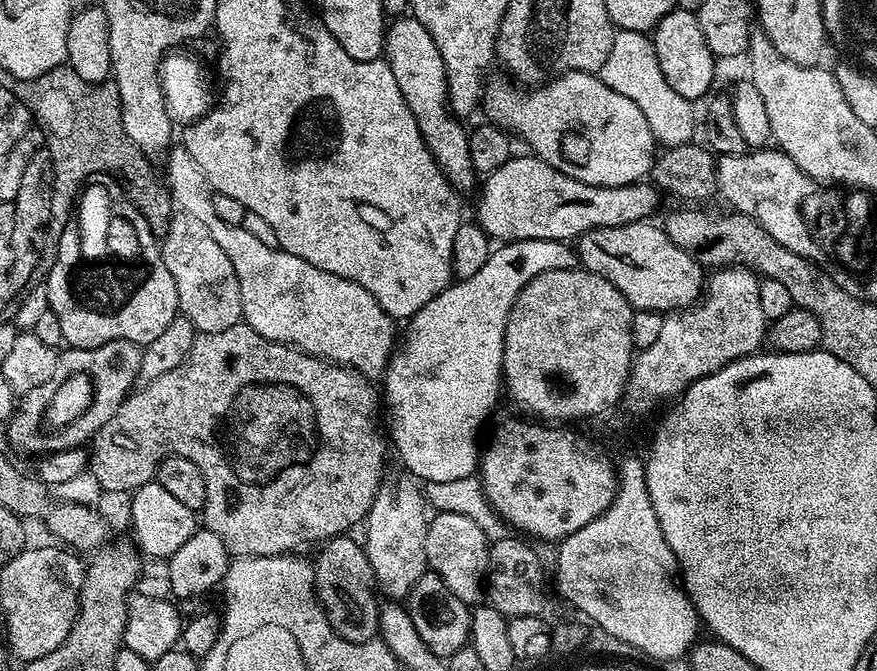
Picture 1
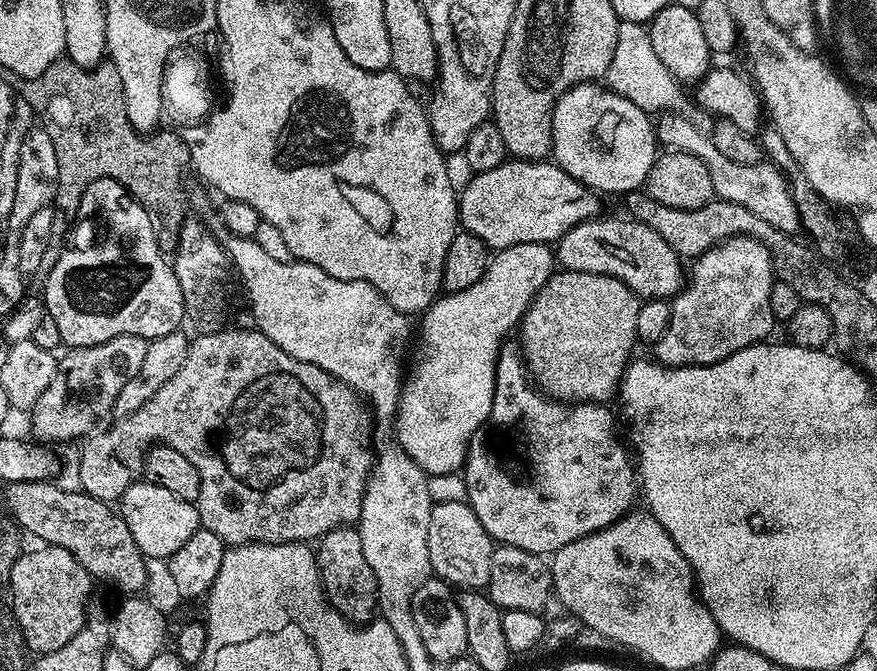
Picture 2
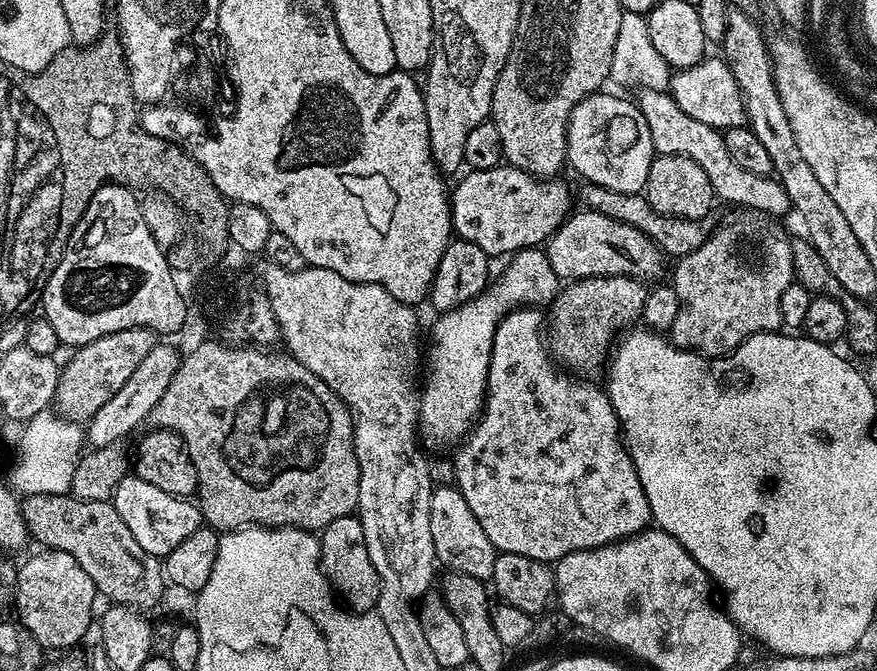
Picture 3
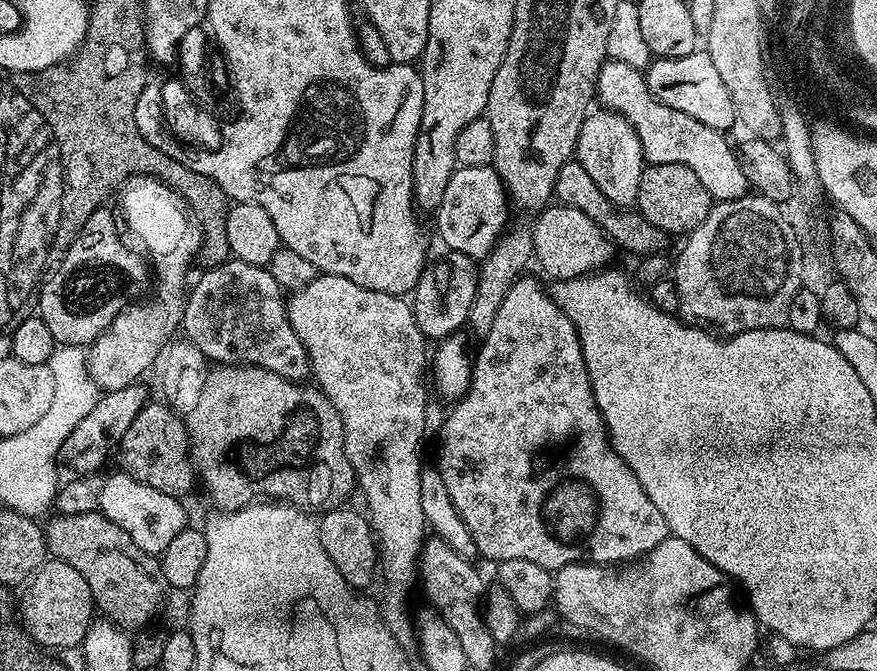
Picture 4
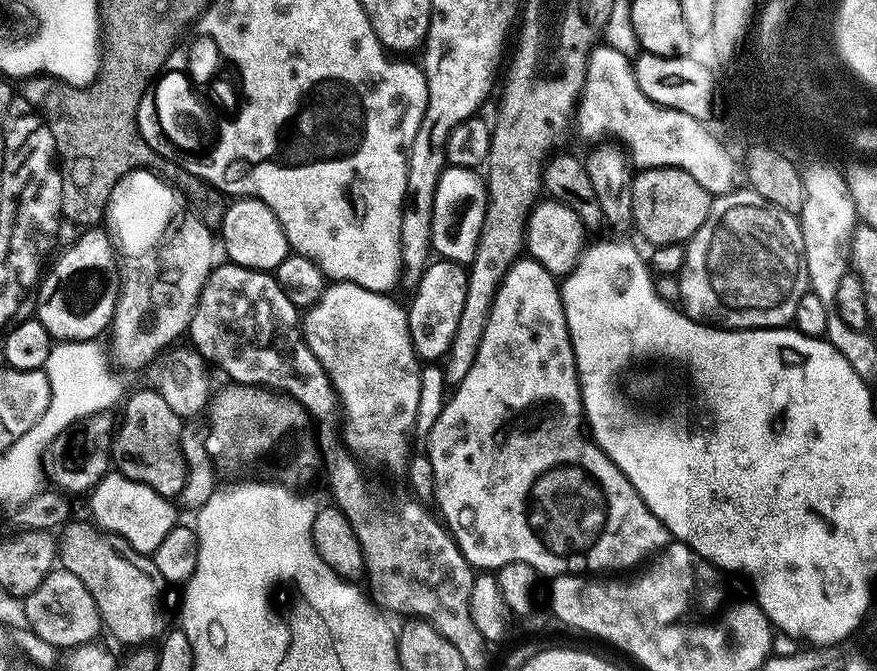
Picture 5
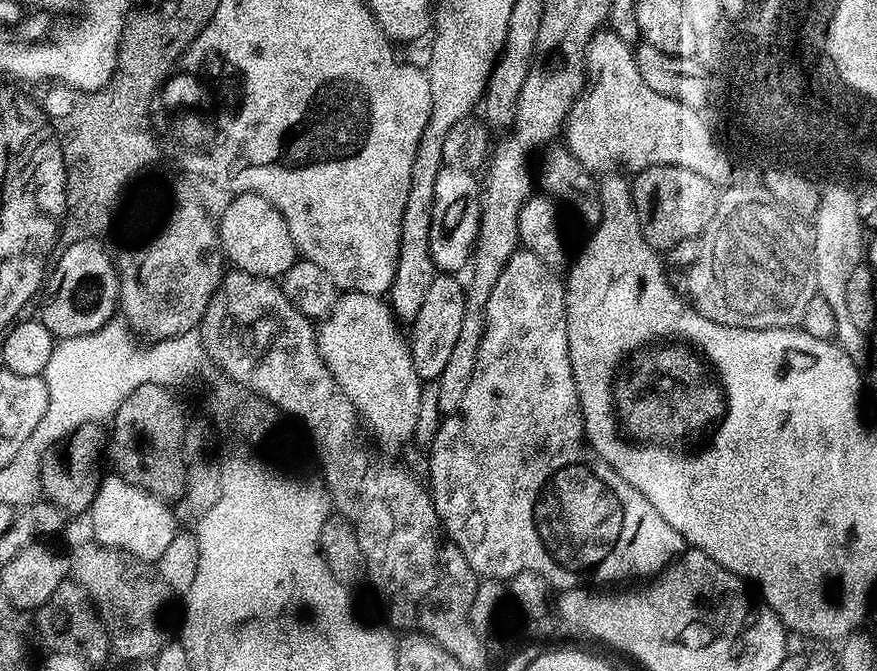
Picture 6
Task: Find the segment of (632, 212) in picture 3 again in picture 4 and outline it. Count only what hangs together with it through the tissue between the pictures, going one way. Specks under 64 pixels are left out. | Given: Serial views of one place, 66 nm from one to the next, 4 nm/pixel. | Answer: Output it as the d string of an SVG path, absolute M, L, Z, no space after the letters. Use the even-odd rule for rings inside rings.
M575 158L569 160L566 166L562 166L562 170L558 170L554 196L561 205L582 210L582 214L586 214L586 218L590 218L596 223L609 240L617 245L625 244L630 251L637 252L637 257L643 258L649 253L667 253L669 251L669 233L646 222L644 215L638 210L620 208L614 202L610 202L606 198L606 194L602 194L602 190L598 190L594 178L590 178L590 174L586 174L584 167Z

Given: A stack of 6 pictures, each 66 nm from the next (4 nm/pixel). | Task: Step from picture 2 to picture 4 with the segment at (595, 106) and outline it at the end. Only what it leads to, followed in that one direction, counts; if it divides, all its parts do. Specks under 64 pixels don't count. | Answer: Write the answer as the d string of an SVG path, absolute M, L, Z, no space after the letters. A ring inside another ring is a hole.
M589 111L585 116L578 134L575 159L579 160L586 174L594 178L598 190L602 190L610 202L620 208L631 209L638 198L638 186L646 167L642 142L632 123L621 112L599 111Z

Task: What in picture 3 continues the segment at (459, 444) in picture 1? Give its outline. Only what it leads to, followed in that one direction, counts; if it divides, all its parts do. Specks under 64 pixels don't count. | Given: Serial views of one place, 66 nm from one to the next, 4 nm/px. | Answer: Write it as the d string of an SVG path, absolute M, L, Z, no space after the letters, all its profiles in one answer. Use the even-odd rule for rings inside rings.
M522 248L506 263L504 274L498 279L495 277L474 299L436 318L430 350L426 352L428 374L418 398L419 429L436 442L463 437L479 417L487 395L494 334L505 315L524 305L551 303L559 292L560 281L543 249Z

